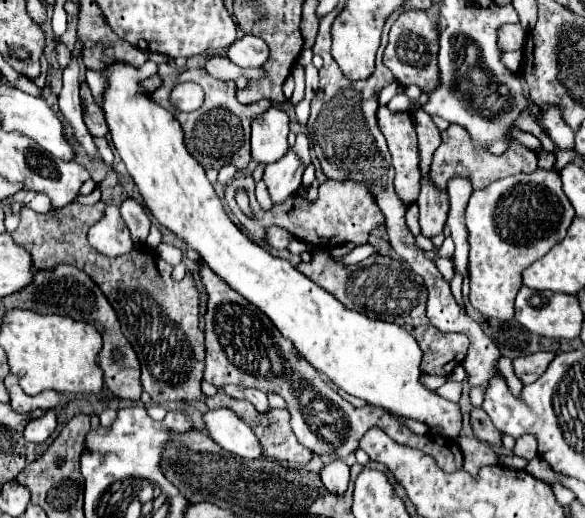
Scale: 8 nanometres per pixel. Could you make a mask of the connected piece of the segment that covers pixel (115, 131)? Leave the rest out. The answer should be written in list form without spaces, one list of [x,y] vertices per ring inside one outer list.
[[[146,61],[142,67],[132,67],[128,63],[112,63],[106,69],[108,87],[102,97],[102,109],[106,115],[106,123],[110,127],[110,137],[114,147],[118,149],[122,161],[126,163],[128,173],[132,175],[138,191],[144,197],[144,203],[152,211],[158,225],[174,231],[184,243],[198,251],[204,263],[222,277],[234,291],[246,297],[252,305],[256,305],[262,313],[270,317],[270,321],[280,329],[280,333],[290,339],[296,349],[318,369],[322,371],[336,387],[344,389],[346,393],[364,399],[368,405],[380,407],[396,417],[406,417],[428,425],[430,429],[438,429],[444,437],[458,439],[462,429],[462,415],[458,403],[454,403],[436,395],[420,383],[420,361],[422,351],[416,339],[402,327],[394,323],[386,323],[380,319],[370,319],[362,313],[346,309],[336,297],[326,293],[314,281],[298,273],[288,261],[270,255],[260,245],[252,243],[226,215],[222,203],[206,177],[204,167],[188,153],[184,145],[184,131],[180,123],[172,117],[170,111],[156,105],[150,95],[142,89],[142,81],[158,73],[158,65]]]

